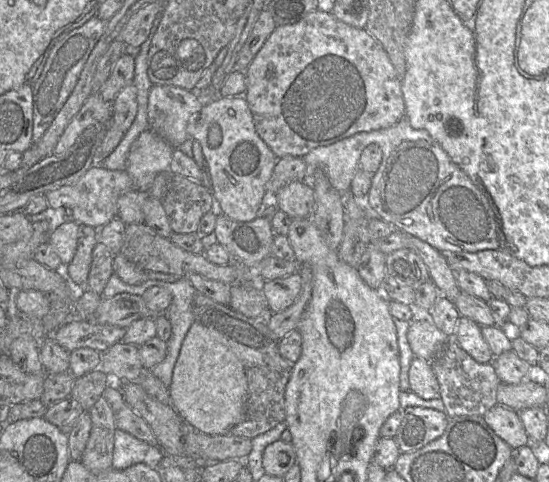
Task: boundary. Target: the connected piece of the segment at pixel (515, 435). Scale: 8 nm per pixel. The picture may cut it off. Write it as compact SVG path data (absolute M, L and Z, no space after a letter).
M497 404L483 415L483 419L515 452L530 444L519 413L513 409Z

